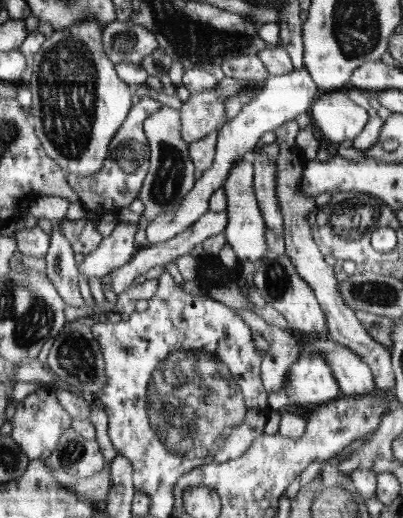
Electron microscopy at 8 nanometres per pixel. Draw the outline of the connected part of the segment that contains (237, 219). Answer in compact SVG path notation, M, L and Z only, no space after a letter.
M250 157L242 158L228 174L226 182L222 188L228 198L228 224L223 230L227 243L236 253L238 262L243 260L251 260L254 264L259 262L259 258L263 257L268 250L264 234L266 234L266 226L263 220L262 212L258 208L256 202L255 189L253 188L254 170Z

